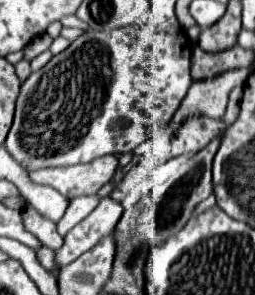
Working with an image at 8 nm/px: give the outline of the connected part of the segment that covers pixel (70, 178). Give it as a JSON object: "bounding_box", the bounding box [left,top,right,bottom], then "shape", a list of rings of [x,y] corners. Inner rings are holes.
{"bounding_box":[30,155,118,199],"shape":[[[106,155],[86,165],[38,169],[30,173],[30,179],[34,183],[50,185],[58,189],[62,195],[68,195],[68,199],[74,199],[78,195],[98,193],[98,189],[114,177],[116,167],[118,167],[116,155]]]}

